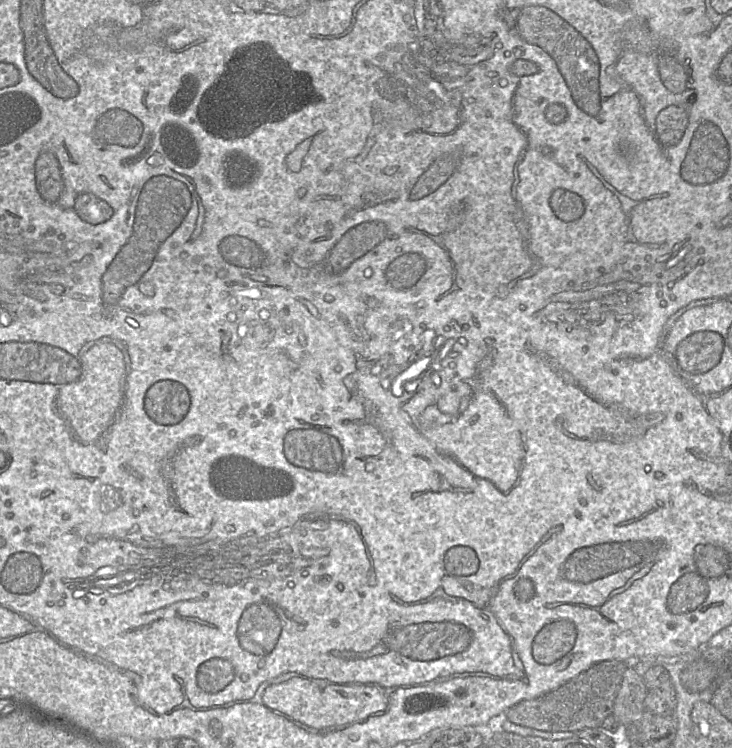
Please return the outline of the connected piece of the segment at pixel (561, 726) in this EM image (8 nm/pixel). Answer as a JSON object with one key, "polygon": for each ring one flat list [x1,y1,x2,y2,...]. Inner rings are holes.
{"polygon":[[623,661,599,662,569,680,559,688,537,698,523,700,513,705,506,710,504,718,514,724,540,731,578,732,585,728,601,728,604,720,612,714,614,702,620,689,624,672,629,664,635,663]]}

